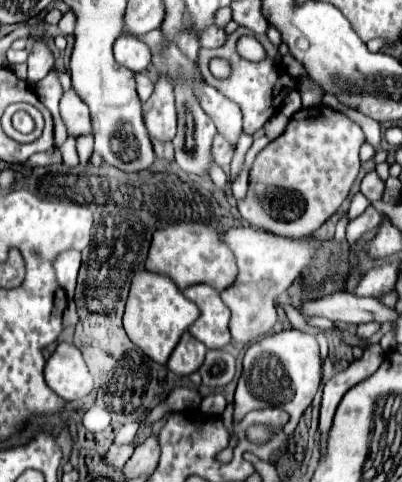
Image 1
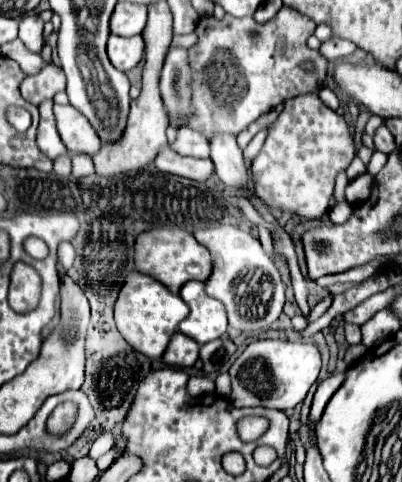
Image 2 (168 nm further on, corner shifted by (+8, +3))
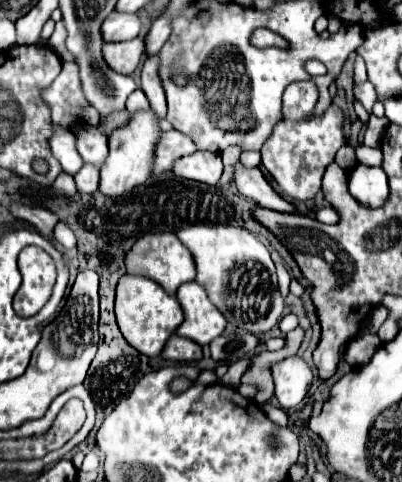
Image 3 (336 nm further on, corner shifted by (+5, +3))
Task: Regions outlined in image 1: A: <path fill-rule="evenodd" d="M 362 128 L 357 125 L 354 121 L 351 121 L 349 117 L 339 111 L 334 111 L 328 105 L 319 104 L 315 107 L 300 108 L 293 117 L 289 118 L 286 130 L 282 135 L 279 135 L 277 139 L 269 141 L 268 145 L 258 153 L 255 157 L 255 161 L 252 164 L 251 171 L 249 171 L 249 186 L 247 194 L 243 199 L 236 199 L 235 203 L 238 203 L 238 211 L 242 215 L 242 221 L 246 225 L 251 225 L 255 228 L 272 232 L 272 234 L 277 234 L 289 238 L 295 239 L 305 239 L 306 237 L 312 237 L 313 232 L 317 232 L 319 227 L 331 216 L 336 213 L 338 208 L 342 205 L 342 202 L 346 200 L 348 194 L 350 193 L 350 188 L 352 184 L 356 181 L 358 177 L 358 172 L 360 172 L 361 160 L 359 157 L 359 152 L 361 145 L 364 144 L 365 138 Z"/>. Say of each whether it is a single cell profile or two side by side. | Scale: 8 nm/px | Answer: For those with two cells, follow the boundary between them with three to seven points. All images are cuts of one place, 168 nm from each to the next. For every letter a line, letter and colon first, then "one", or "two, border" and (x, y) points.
A: one

